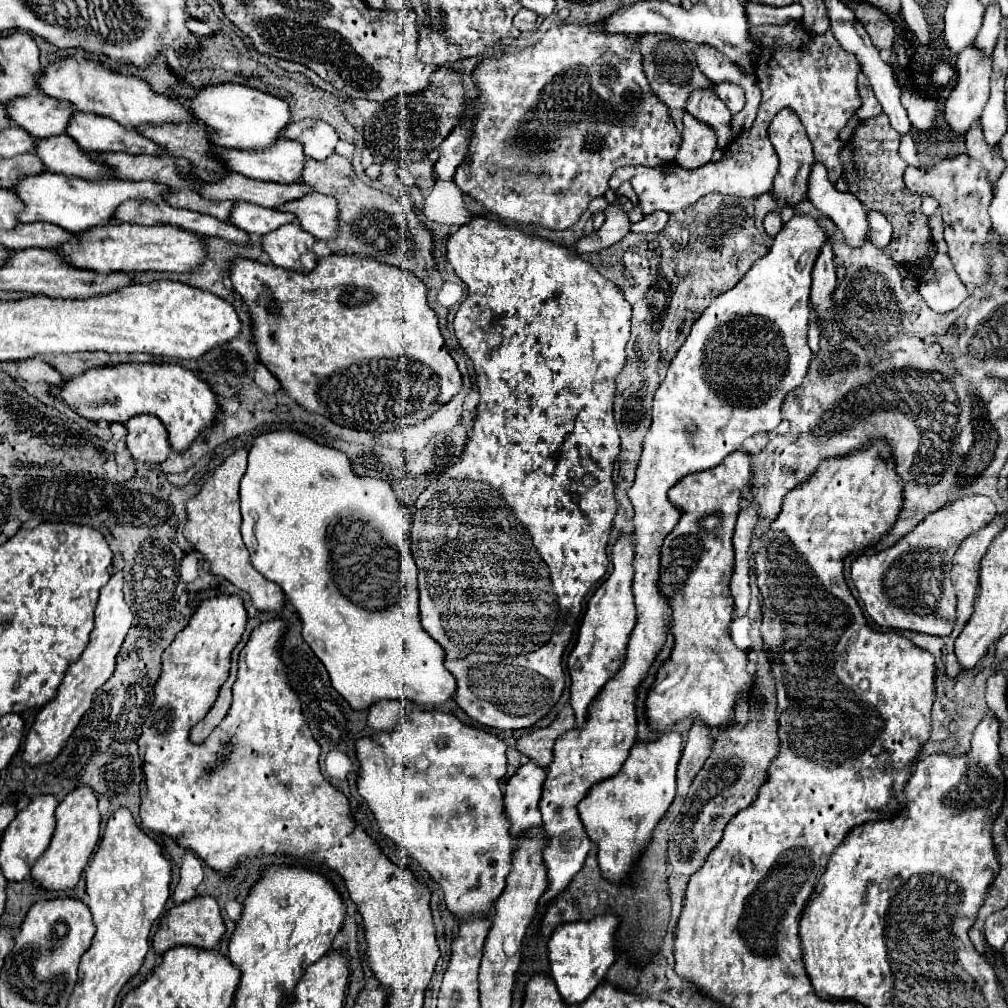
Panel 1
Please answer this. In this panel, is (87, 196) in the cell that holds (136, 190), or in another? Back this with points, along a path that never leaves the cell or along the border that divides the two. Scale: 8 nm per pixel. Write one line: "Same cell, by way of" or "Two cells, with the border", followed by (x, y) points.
Same cell, by way of (111, 189)

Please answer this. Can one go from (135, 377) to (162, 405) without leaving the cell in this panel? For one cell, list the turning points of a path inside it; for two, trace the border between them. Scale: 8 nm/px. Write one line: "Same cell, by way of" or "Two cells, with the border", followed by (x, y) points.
Same cell, by way of (147, 392)

